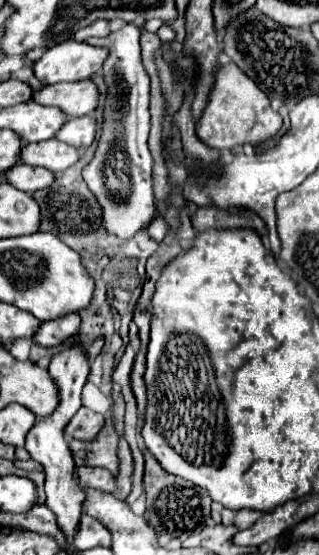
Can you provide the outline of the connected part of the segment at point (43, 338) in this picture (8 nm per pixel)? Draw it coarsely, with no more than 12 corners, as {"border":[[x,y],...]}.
{"border":[[77,313],[41,321],[33,341],[55,347],[77,335]]}

